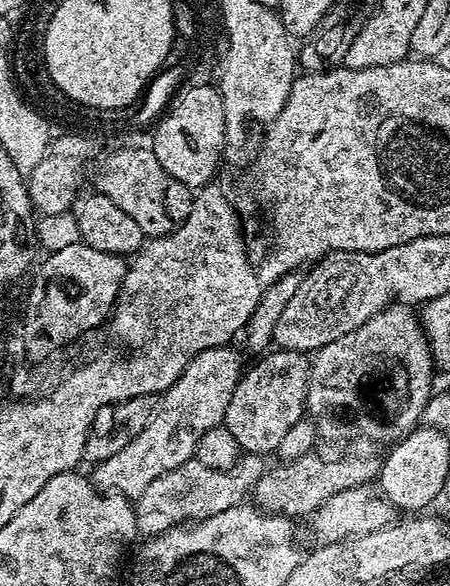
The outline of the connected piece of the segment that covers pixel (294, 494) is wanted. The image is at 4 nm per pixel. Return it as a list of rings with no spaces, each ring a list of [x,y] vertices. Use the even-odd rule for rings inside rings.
[[[352,449],[346,453],[332,455],[330,457],[322,455],[319,451],[313,451],[296,460],[283,462],[278,467],[272,466],[265,470],[263,476],[255,483],[252,490],[253,504],[265,513],[280,514],[291,519],[299,519],[298,517],[311,516],[315,510],[327,502],[334,495],[338,495],[342,491],[351,490],[352,487],[360,487],[361,485],[370,485],[371,482],[382,472],[383,458],[377,457],[374,453],[357,453]]]

